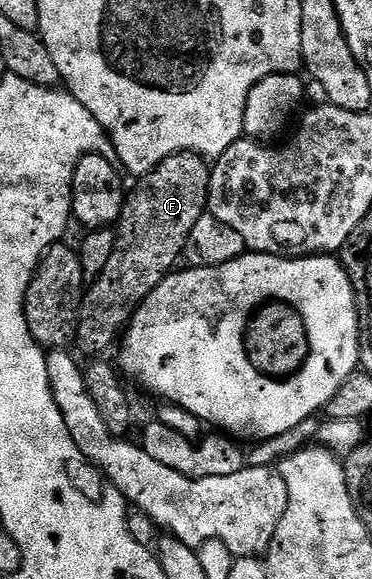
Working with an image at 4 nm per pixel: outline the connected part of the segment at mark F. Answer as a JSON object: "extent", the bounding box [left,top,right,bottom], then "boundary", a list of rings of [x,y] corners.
{"extent":[76,152,211,354],"boundary":[[[177,152],[140,177],[134,188],[132,185],[115,225],[117,241],[111,259],[103,274],[96,276],[85,289],[76,339],[83,351],[105,354],[113,343],[116,345],[133,313],[155,286],[178,267],[177,259],[182,259],[195,222],[206,215],[210,182],[211,164],[206,157],[198,152]]]}

